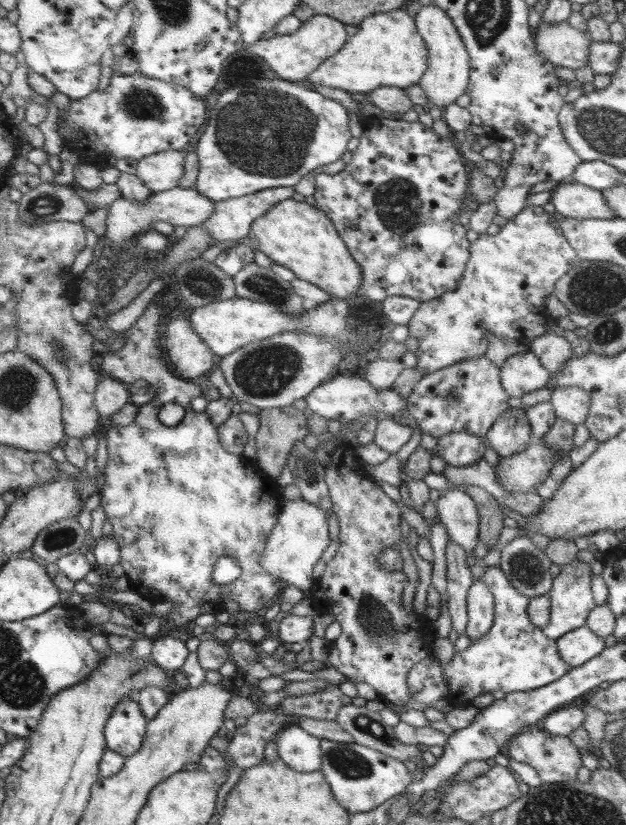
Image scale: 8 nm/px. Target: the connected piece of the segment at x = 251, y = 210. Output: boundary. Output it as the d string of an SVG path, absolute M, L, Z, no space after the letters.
M279 186L214 203L210 217L202 226L215 244L248 240L254 220L264 215L272 205L292 198L294 193L294 187Z

